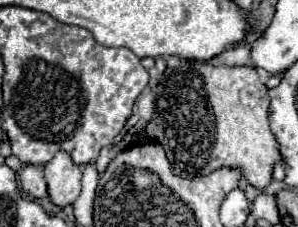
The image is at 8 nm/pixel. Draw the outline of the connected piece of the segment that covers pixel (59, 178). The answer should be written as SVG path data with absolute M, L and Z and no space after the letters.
M59 151L45 163L45 181L51 201L59 207L67 207L81 193L81 167L75 165L65 151Z

